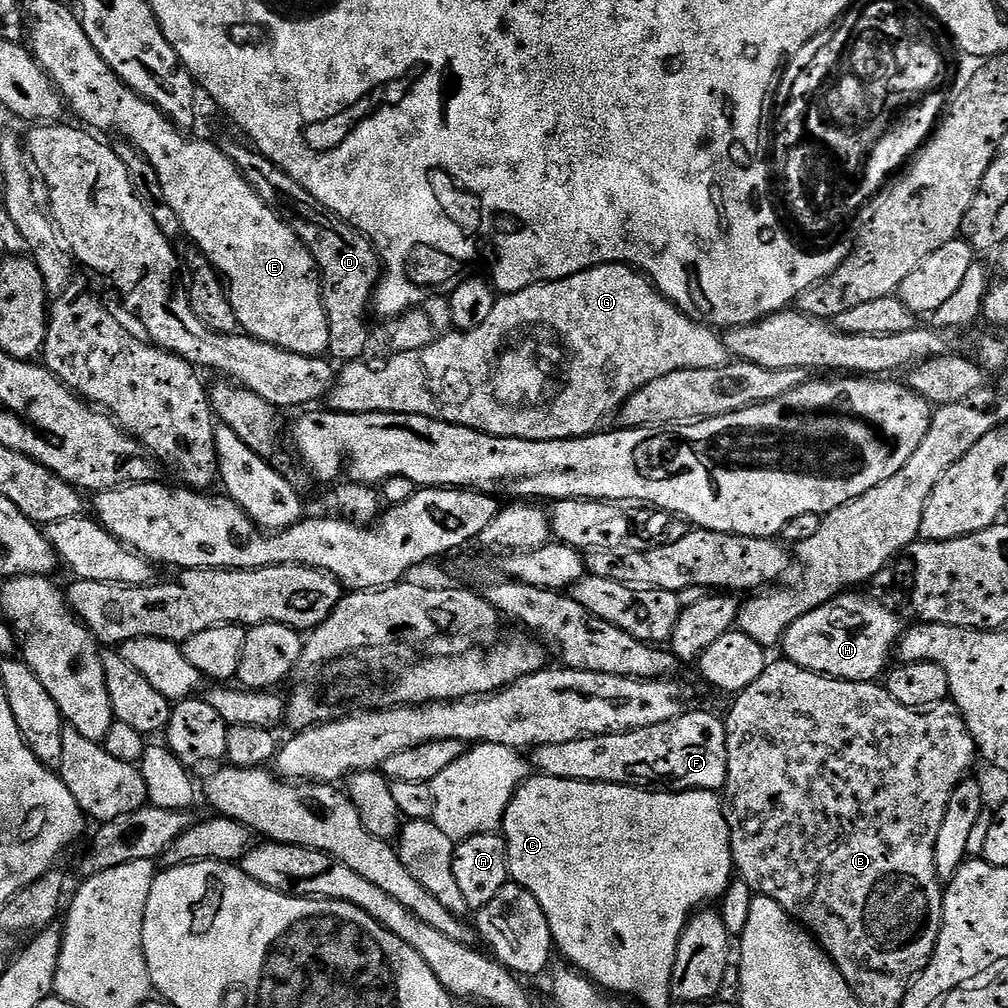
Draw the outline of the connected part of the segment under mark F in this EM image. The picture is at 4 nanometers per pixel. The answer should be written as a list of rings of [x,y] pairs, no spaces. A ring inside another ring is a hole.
[[[689,710],[670,722],[662,722],[649,728],[635,728],[632,732],[610,732],[607,736],[583,736],[574,742],[541,744],[530,756],[530,764],[541,776],[553,776],[563,780],[581,780],[591,784],[631,784],[649,790],[669,792],[719,793],[728,783],[728,755],[726,754],[726,730],[718,715]]]

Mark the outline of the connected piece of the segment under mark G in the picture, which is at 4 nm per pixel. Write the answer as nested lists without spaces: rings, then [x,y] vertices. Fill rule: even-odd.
[[[595,264],[592,268],[582,270],[573,276],[561,280],[547,280],[534,286],[526,286],[526,290],[518,290],[501,295],[497,299],[490,318],[469,332],[449,331],[435,339],[432,344],[421,349],[397,351],[383,361],[378,368],[371,368],[365,362],[348,362],[339,369],[332,391],[326,397],[326,404],[333,412],[349,412],[350,414],[366,414],[367,412],[397,412],[398,414],[418,414],[429,416],[442,422],[461,424],[479,432],[502,438],[522,438],[523,440],[577,440],[580,436],[591,436],[601,431],[607,416],[615,417],[620,407],[646,382],[654,382],[654,378],[662,378],[662,374],[674,374],[674,370],[706,369],[710,366],[722,366],[729,363],[730,353],[724,345],[721,333],[709,325],[700,323],[687,316],[656,288],[656,285],[643,272],[628,264]]]

